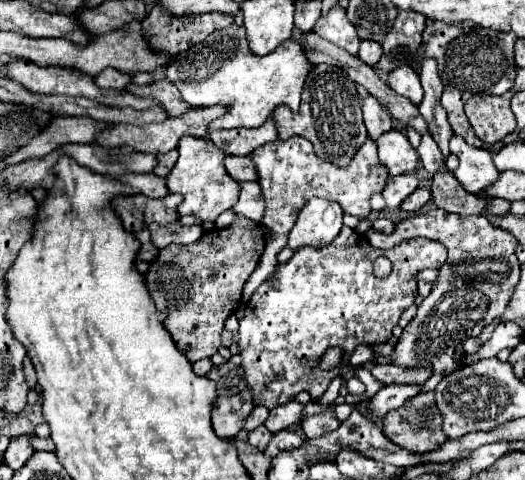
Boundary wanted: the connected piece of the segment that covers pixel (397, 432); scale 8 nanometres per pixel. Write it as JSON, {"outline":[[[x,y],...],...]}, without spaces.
{"outline":[[[423,392],[415,398],[411,398],[411,402],[405,402],[401,408],[387,412],[387,416],[383,418],[383,424],[385,424],[385,434],[393,444],[397,444],[409,452],[415,452],[415,454],[431,452],[447,440],[447,436],[443,434],[443,428],[441,428],[443,416],[435,404],[435,392]]]}

